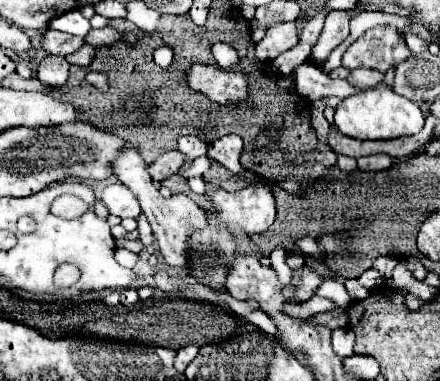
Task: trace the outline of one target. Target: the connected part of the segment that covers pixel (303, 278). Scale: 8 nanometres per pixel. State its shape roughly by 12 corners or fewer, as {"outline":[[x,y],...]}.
{"outline":[[308,267],[294,271],[294,297],[308,301],[324,277]]}

